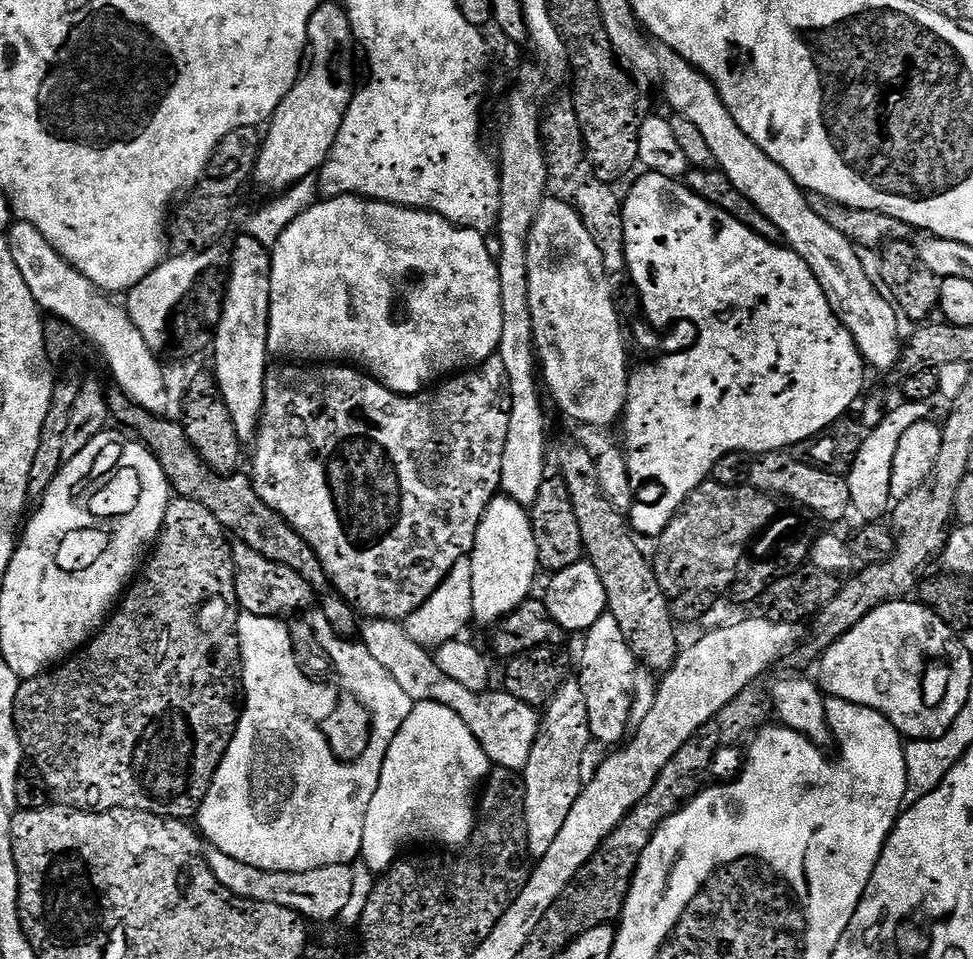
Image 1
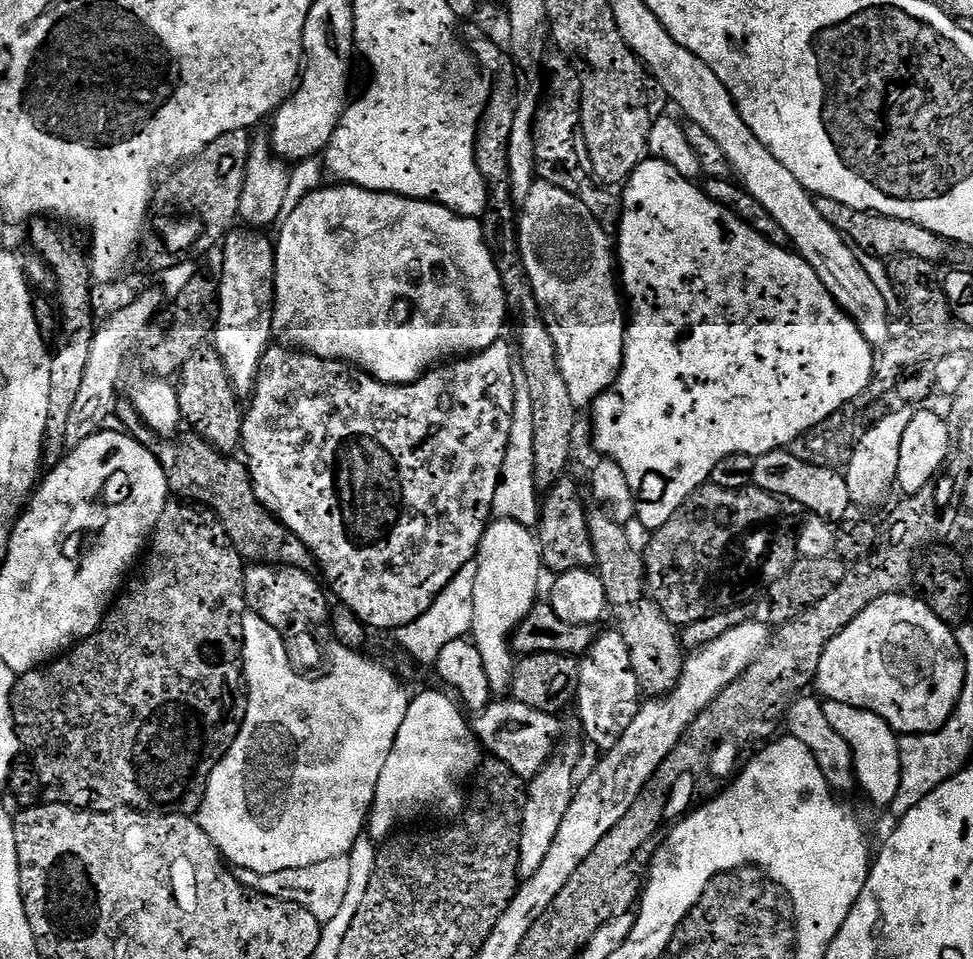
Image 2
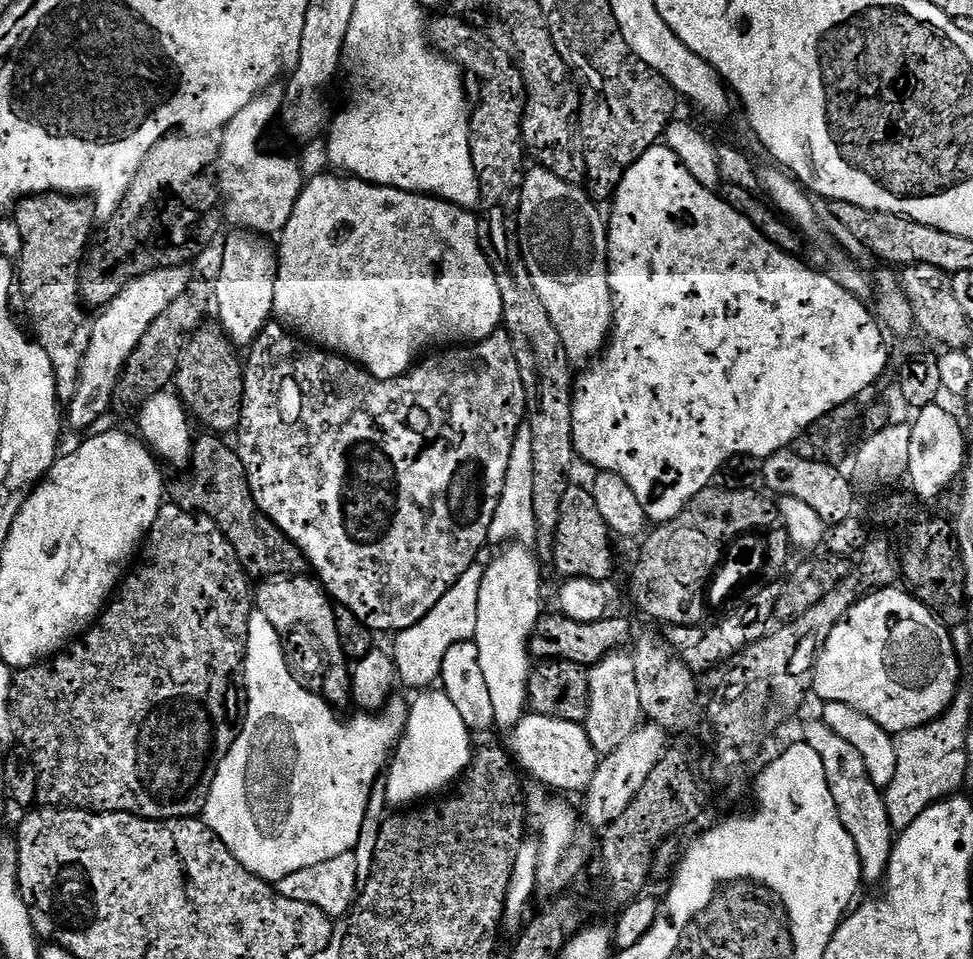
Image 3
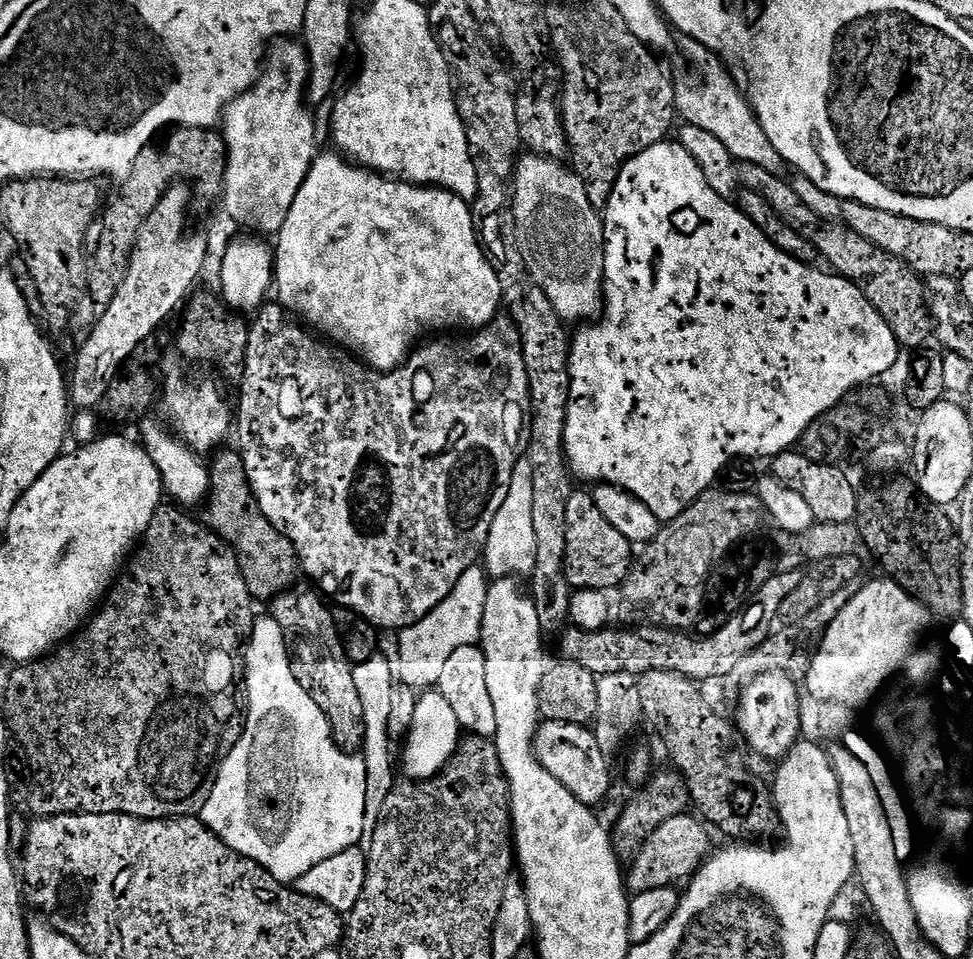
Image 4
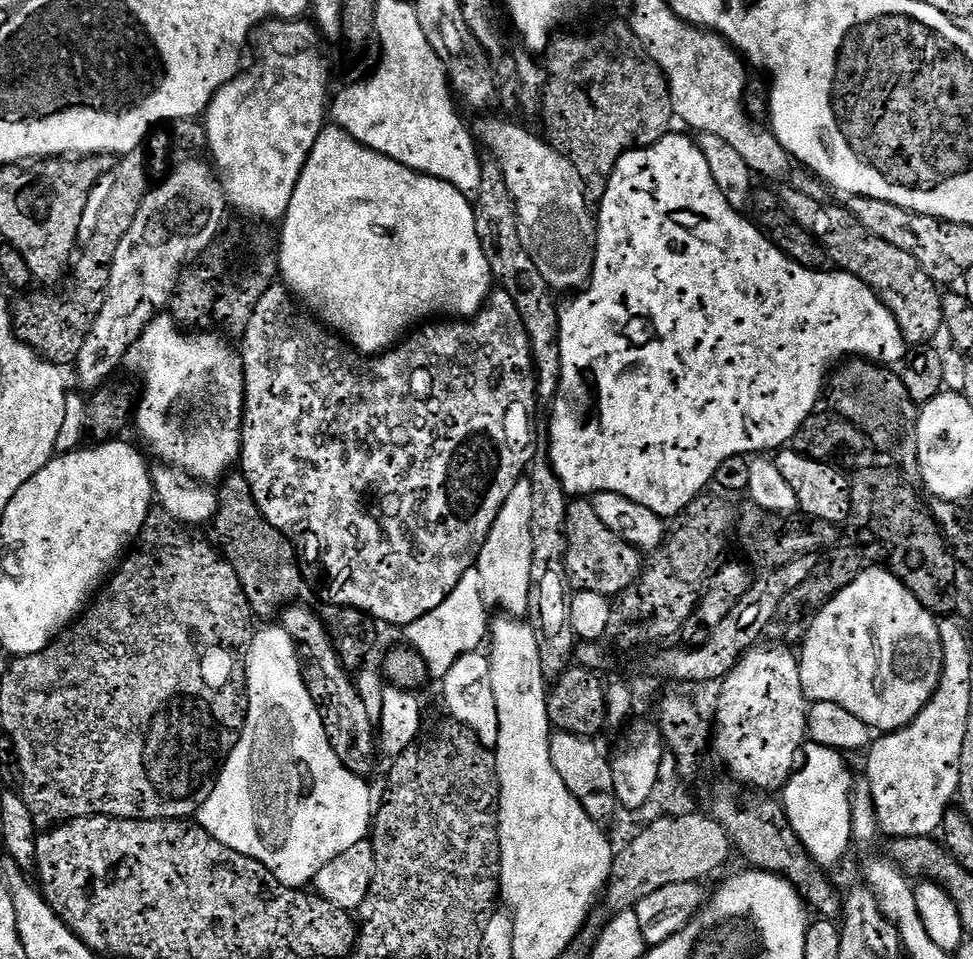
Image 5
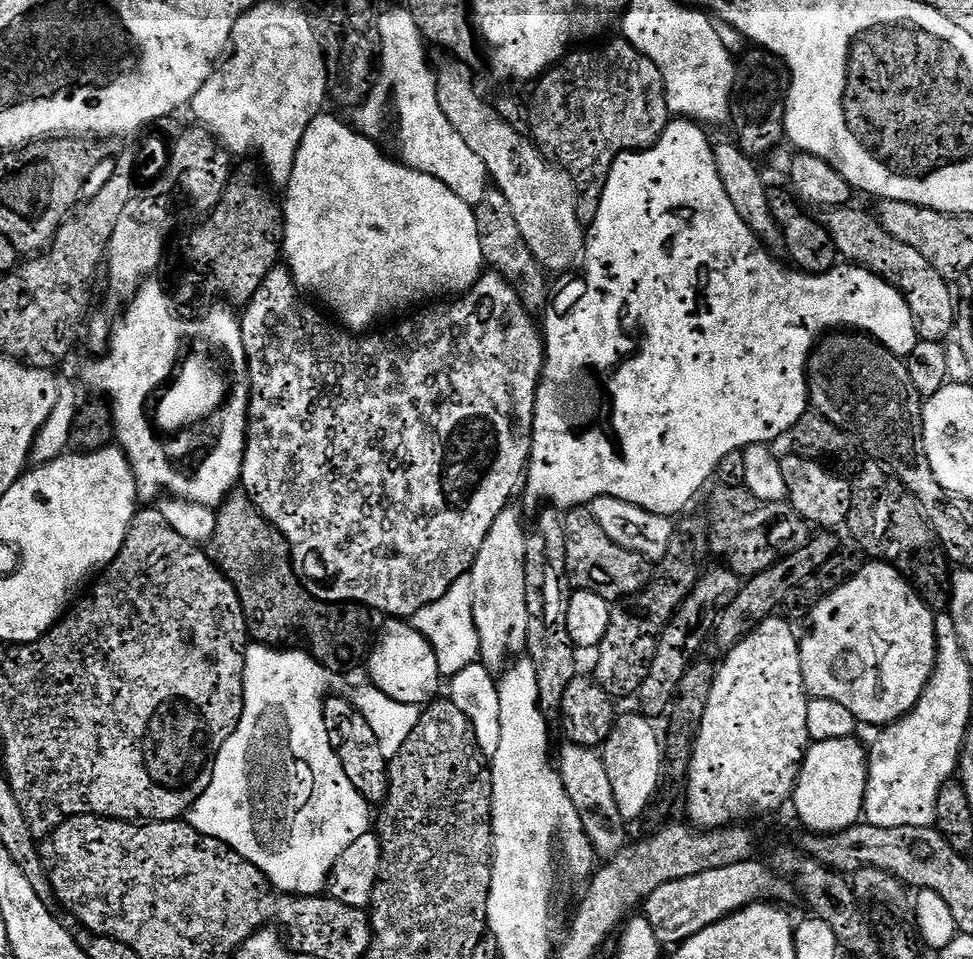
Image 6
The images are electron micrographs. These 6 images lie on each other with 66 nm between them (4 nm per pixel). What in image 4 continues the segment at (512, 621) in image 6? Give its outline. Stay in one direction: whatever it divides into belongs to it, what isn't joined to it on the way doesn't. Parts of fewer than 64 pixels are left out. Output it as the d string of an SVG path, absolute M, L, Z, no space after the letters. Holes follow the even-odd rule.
M526 458L517 459L514 474L510 478L510 490L506 490L506 502L502 502L498 514L494 518L494 526L490 526L488 541L482 557L483 567L492 578L524 578L531 577L534 562L538 558L538 546L534 539L534 521L532 521L532 497L534 495L534 470L530 470L530 462Z

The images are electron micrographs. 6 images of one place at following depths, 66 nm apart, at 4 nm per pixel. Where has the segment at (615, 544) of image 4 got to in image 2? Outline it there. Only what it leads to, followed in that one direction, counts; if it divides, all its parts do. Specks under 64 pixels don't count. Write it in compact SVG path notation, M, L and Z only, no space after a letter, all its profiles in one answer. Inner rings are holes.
M565 474L547 489L546 499L540 510L540 523L538 525L538 543L540 545L540 558L545 569L552 574L578 570L591 569L596 562L594 546L588 529L589 509L584 508L584 500L580 497L580 488L571 480L571 475Z

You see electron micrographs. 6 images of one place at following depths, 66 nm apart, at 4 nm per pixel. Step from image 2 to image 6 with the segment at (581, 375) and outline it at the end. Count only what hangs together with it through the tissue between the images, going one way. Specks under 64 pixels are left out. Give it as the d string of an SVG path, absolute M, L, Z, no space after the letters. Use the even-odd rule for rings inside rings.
M440 54L440 57L435 57L434 71L436 73L436 85L438 86L438 104L442 106L442 114L446 114L446 118L450 122L450 126L454 126L454 130L458 130L458 134L462 138L462 142L466 142L466 146L470 146L470 150L474 150L474 154L478 154L478 158L482 158L482 162L486 166L491 183L502 193L506 194L506 202L510 202L510 210L514 210L514 222L518 222L518 230L522 234L522 238L526 238L526 246L530 246L532 256L536 259L537 264L544 269L545 273L553 274L552 272L572 272L581 267L584 262L584 250L586 247L586 226L578 218L578 198L576 197L576 184L572 181L572 175L569 172L563 171L556 167L555 164L548 161L541 152L538 151L535 144L527 135L518 134L513 127L508 126L506 122L499 117L495 107L491 103L484 101L480 97L480 92L476 89L476 84L472 81L471 67L464 65L454 56Z

